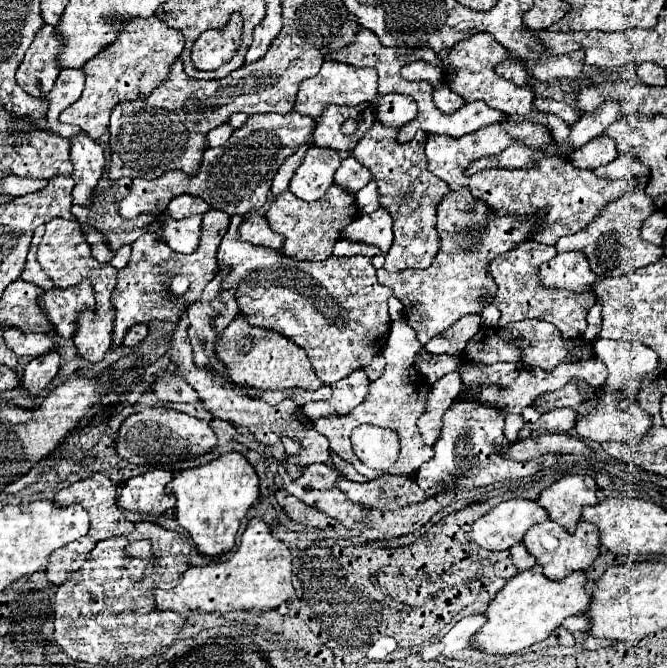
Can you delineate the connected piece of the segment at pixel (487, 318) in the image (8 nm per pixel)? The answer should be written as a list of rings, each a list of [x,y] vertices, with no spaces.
[[[487,302],[485,304],[485,308],[483,308],[483,312],[481,312],[481,324],[483,326],[487,326],[487,328],[497,328],[499,324],[499,310],[495,308],[495,304],[491,304],[491,302]]]

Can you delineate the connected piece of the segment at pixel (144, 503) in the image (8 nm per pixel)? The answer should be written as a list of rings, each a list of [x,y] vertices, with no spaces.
[[[151,470],[143,476],[135,476],[121,488],[119,508],[129,512],[141,512],[145,516],[161,516],[173,510],[173,498],[165,494],[165,486],[173,480],[167,470]]]

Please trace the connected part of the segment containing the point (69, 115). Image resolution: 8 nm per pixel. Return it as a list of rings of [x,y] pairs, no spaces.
[[[157,16],[125,20],[117,40],[81,66],[85,74],[85,90],[77,102],[61,112],[59,120],[63,124],[77,124],[93,140],[99,140],[109,126],[113,108],[121,102],[149,96],[155,88],[159,88],[159,84],[163,84],[169,76],[171,64],[181,56],[183,46],[185,36],[161,22]]]

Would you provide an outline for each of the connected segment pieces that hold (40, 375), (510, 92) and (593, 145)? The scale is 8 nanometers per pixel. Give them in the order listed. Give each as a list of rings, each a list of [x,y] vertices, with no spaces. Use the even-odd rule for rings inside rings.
[[[49,352],[45,356],[33,358],[27,366],[25,366],[25,374],[23,374],[23,388],[27,388],[29,396],[39,396],[49,382],[55,378],[57,370],[59,370],[59,354],[57,352]]]
[[[487,32],[473,34],[469,40],[463,40],[449,50],[445,82],[467,102],[483,100],[489,108],[505,112],[509,116],[527,116],[533,110],[533,92],[531,88],[519,88],[519,84],[511,84],[511,80],[503,80],[503,76],[495,74],[495,64],[499,64],[503,56],[507,56],[507,50],[493,36]]]
[[[599,136],[587,144],[583,144],[583,148],[577,148],[575,152],[571,152],[571,162],[577,168],[599,168],[601,164],[609,164],[611,160],[615,160],[619,156],[617,152],[617,144],[611,138]]]

